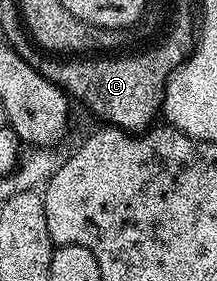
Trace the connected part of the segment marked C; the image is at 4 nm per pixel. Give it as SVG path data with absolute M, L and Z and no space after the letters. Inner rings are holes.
M170 29L164 32L164 39L158 47L153 47L150 51L141 51L138 55L121 53L116 57L101 57L105 59L89 59L93 57L64 59L54 57L34 45L33 47L21 47L19 57L23 57L23 61L27 61L27 65L31 65L31 69L35 69L35 73L47 77L47 81L51 81L56 87L62 88L74 104L82 103L87 110L94 111L101 118L102 124L117 127L120 131L140 133L150 130L155 123L153 118L162 114L165 87L169 84L169 78L192 55L195 46L195 35L175 35Z

